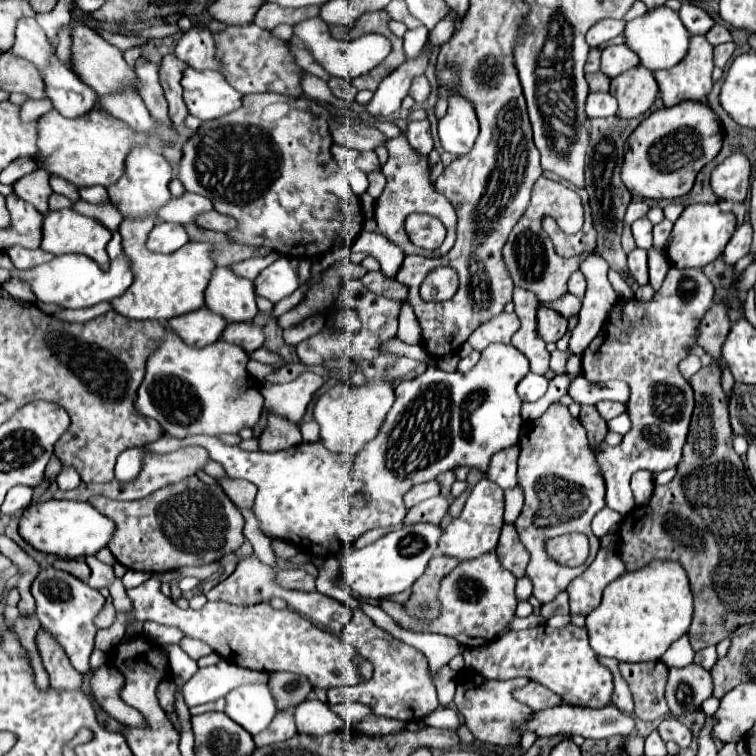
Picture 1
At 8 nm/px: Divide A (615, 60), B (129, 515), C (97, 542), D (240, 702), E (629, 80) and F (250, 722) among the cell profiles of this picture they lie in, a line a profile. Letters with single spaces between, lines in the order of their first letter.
A
B
C
D F
E

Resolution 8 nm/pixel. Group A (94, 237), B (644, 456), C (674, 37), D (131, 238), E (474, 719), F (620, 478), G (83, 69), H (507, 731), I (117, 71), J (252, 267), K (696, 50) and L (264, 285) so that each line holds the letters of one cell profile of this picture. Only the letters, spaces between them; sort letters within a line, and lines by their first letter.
A
B F
C
D
E H
G I
J
K
L

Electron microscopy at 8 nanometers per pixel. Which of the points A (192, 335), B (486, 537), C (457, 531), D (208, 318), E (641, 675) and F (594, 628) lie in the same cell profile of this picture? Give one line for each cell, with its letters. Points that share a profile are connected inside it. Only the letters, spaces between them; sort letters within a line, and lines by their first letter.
A D
B C
E
F

